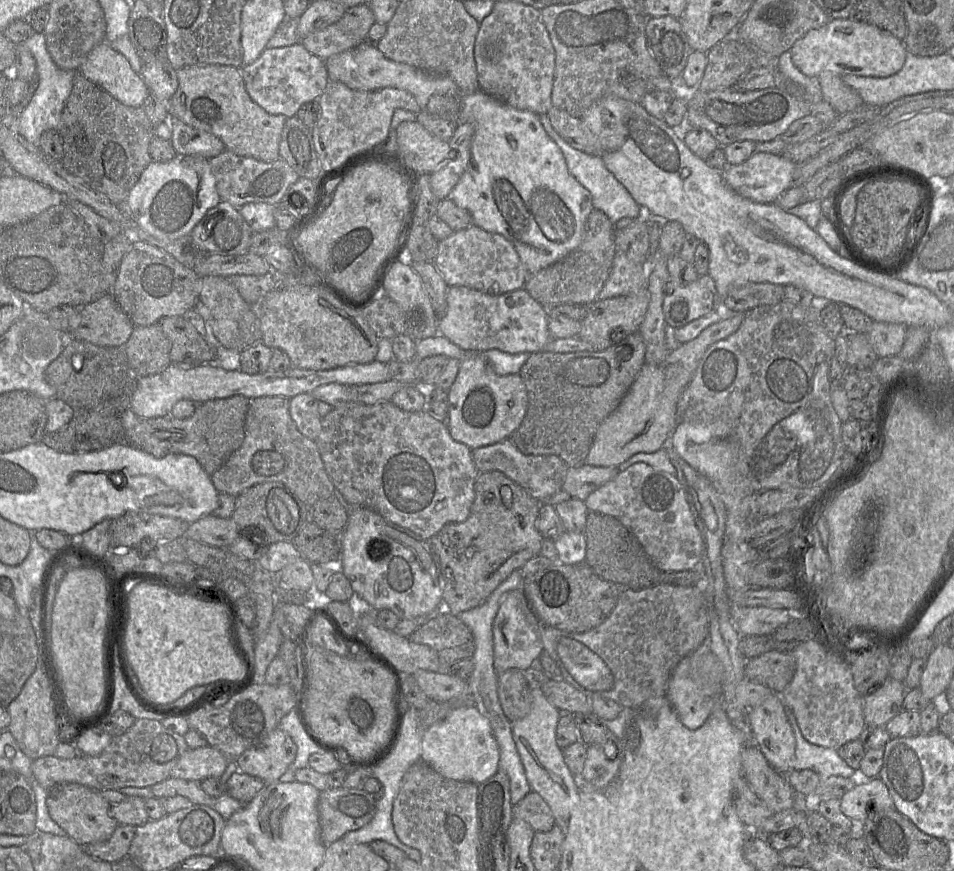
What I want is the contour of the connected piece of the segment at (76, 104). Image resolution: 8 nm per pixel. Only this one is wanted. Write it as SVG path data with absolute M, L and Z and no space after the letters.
M76 72L57 127L62 144L62 167L94 191L123 207L130 191L152 161L149 144L155 136L142 107L127 106Z

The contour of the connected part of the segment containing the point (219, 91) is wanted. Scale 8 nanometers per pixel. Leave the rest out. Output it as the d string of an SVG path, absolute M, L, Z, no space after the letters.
M220 64L190 65L176 70L178 88L168 102L169 117L217 136L227 150L263 162L280 158L279 144L287 117L270 114L249 96L241 68Z

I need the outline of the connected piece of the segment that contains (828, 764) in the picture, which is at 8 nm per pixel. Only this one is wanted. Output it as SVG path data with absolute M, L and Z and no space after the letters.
M785 705L784 710L796 741L792 770L809 769L816 772L821 779L827 779L831 776L841 776L859 780L858 772L847 765L839 756L837 750L808 742L803 737L791 708Z

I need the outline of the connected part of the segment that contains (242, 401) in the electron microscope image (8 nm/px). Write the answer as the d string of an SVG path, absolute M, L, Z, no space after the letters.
M244 396L209 400L196 404L194 413L184 419L177 419L171 415L138 417L129 408L123 415L124 442L118 443L131 444L154 457L165 457L168 454L192 456L211 476L243 442L248 401Z

